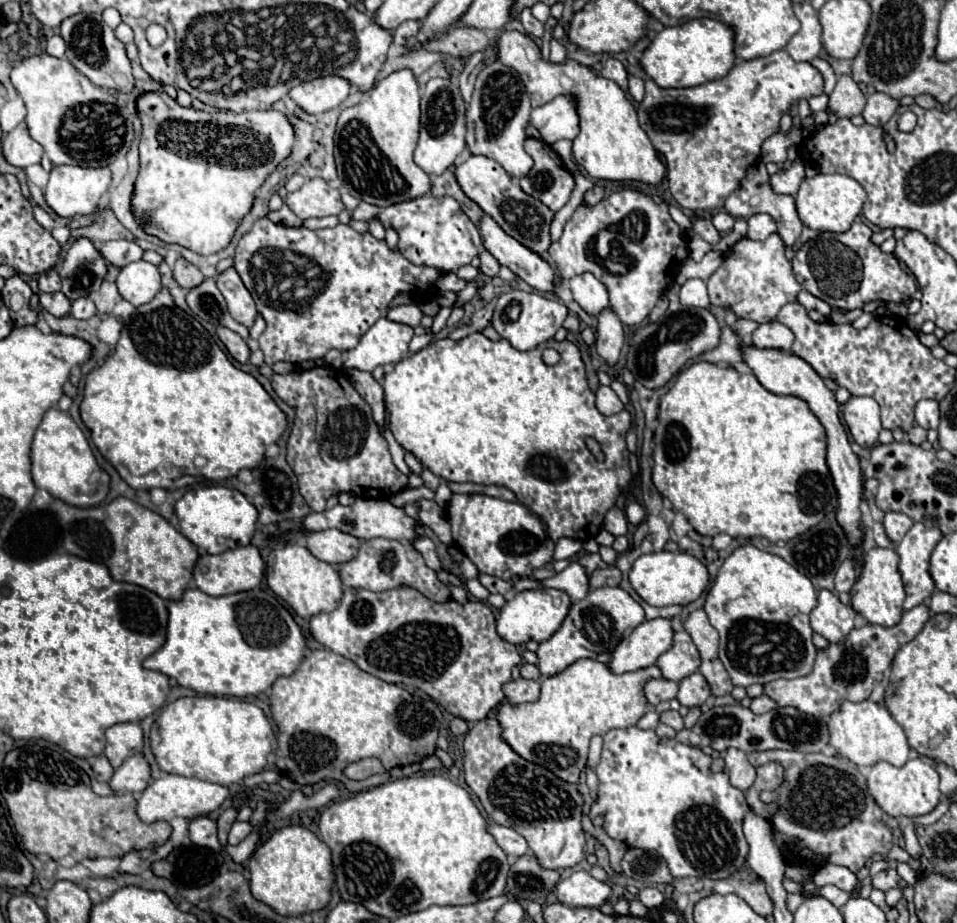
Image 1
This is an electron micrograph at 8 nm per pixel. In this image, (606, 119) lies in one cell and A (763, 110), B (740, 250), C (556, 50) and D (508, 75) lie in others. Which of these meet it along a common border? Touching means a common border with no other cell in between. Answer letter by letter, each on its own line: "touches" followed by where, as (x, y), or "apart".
A: touches (650, 140)
B: apart
C: touches (557, 62)
D: touches (520, 79)

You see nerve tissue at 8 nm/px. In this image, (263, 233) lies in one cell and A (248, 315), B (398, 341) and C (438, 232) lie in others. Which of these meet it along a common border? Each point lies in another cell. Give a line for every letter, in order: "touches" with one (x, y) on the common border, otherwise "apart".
A: touches (247, 289)
B: touches (362, 336)
C: touches (417, 264)

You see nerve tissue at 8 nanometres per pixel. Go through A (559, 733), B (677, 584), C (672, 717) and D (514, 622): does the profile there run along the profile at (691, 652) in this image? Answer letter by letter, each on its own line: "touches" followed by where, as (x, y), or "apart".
A: touches (659, 669)
B: apart
C: apart
D: apart

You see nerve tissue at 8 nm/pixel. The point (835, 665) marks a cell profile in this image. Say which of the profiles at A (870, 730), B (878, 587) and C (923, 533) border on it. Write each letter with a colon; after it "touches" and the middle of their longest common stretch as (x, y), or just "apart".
A: touches (848, 700)
B: touches (888, 626)
C: touches (915, 606)

